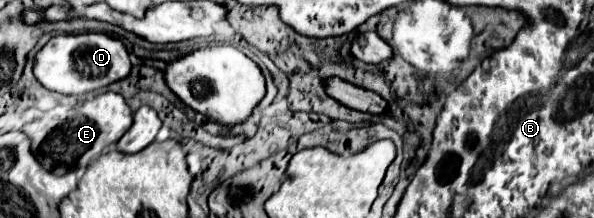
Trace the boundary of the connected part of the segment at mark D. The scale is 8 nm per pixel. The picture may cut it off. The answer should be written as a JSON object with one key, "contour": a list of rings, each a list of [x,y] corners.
{"contour":[[[82,33],[82,35],[56,35],[52,37],[34,59],[36,81],[62,95],[82,95],[108,87],[114,81],[124,79],[132,69],[130,57],[122,41],[104,33]]]}

